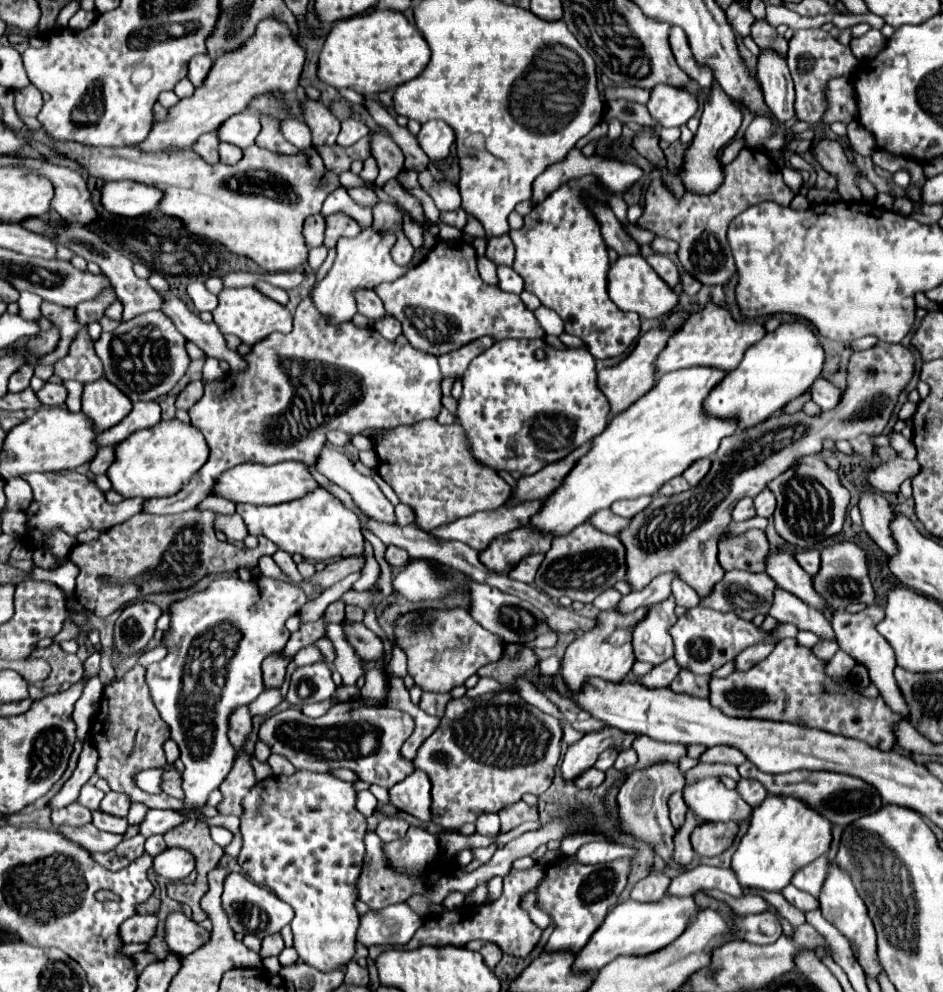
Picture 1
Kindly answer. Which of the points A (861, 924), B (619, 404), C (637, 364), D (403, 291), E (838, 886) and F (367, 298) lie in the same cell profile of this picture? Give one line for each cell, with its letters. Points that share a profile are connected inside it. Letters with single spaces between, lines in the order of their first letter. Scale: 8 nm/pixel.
A E
B C
D
F

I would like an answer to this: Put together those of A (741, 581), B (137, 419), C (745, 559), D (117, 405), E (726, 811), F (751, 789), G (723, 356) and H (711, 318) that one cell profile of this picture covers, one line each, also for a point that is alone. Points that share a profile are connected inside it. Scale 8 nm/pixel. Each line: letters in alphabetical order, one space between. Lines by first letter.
A
B
C
D
E
F
G H

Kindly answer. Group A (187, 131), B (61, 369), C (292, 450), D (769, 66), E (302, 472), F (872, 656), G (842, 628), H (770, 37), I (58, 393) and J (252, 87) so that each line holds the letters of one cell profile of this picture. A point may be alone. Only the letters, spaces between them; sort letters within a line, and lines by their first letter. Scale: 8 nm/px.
A J
B
C
D
E
F G
H
I

